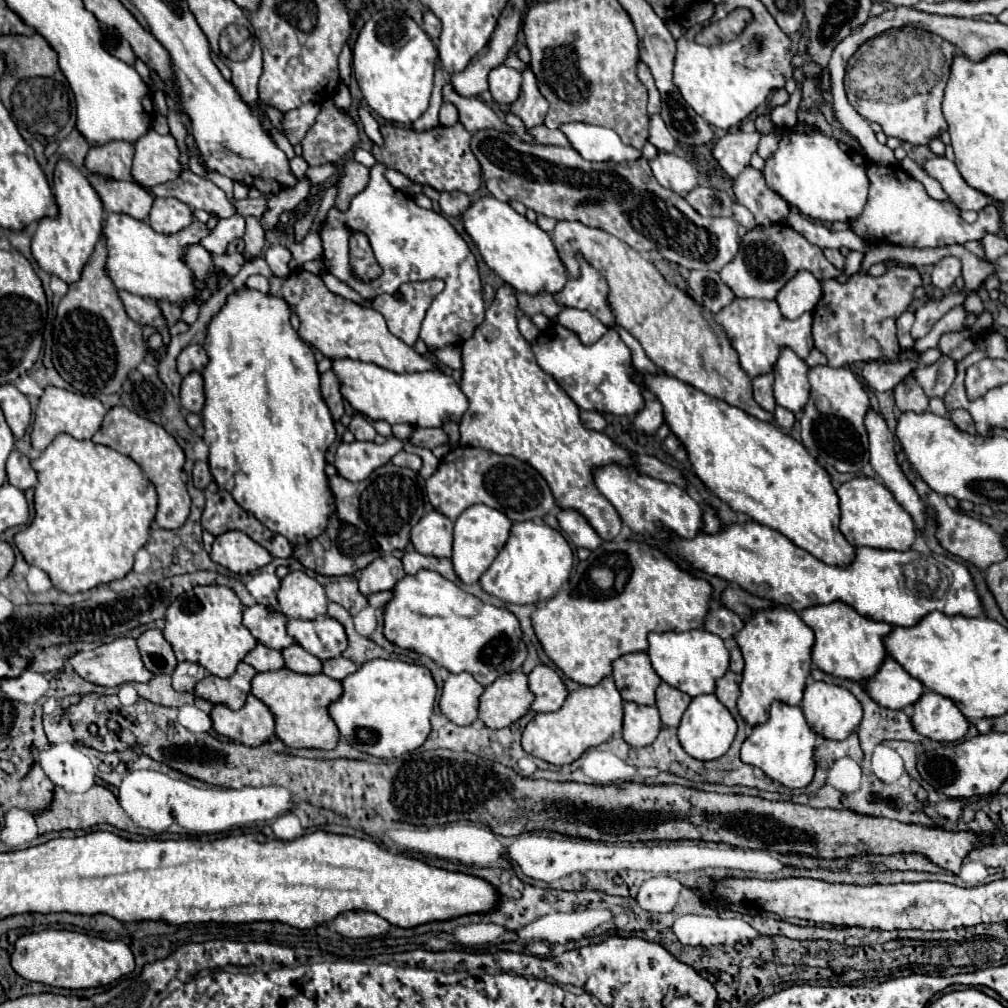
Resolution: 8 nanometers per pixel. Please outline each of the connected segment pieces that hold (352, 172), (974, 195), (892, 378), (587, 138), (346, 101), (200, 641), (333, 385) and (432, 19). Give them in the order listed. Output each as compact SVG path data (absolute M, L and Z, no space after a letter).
M346 161L344 169L338 179L338 197L336 197L336 207L346 209L350 205L350 199L358 195L368 183L368 167L356 163L356 161Z
M934 157L924 165L924 169L930 177L940 181L940 185L948 193L950 201L958 209L980 211L988 205L988 197L964 181L964 177L958 173L958 167L954 161L948 161L946 157Z
M870 361L862 367L862 377L874 391L890 391L914 369L914 365L914 361Z
M564 123L562 133L586 161L636 161L642 153L620 141L618 133L588 123Z
M344 83L338 87L338 91L334 95L334 101L336 101L336 105L340 109L346 109L348 111L348 107L350 107L350 91L348 91L348 87Z
M194 587L186 599L174 601L166 611L164 637L172 645L178 661L190 661L206 667L216 677L232 677L236 665L258 645L252 633L242 625L244 605L230 587Z
M330 369L326 373L322 373L320 377L320 387L322 387L322 397L326 401L326 405L330 407L330 413L334 419L340 419L344 415L344 397L340 393L340 385L338 385L338 377L336 373Z
M432 11L424 13L424 31L432 39L432 43L438 43L438 37L440 37L440 31L442 31L442 23Z

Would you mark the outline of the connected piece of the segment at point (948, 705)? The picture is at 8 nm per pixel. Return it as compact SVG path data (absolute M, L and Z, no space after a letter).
M926 691L914 703L912 723L920 735L942 743L962 741L970 727L968 719L954 705L954 701L934 691Z

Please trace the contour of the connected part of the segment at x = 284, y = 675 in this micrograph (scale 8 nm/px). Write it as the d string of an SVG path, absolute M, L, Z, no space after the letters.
M290 669L258 673L252 679L252 695L270 707L276 717L276 735L292 749L334 749L338 745L338 727L328 715L328 705L342 695L342 683L318 675L300 675Z

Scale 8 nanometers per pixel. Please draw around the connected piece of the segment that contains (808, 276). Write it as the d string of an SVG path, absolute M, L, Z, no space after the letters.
M796 273L778 293L776 301L780 311L788 319L796 319L806 311L812 311L820 299L820 283L812 273Z

